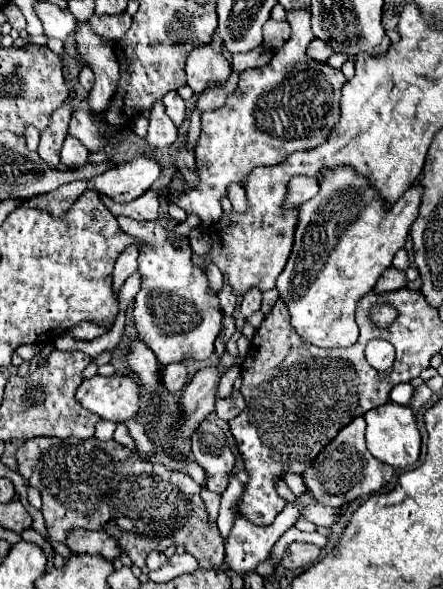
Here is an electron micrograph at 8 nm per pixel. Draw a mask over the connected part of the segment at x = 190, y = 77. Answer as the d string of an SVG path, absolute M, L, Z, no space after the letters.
M201 45L191 51L185 75L187 85L193 89L193 95L199 95L213 85L223 85L231 75L231 65L223 57L223 53L215 53L211 45Z

